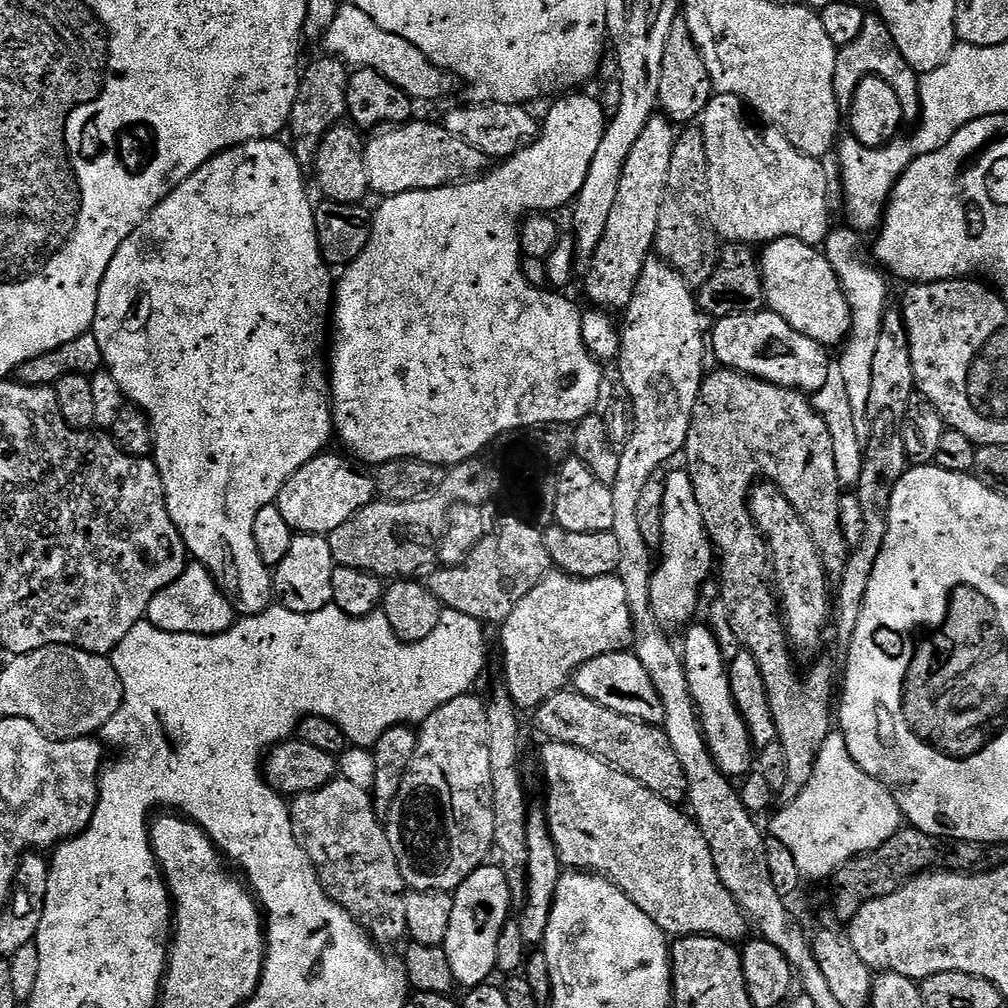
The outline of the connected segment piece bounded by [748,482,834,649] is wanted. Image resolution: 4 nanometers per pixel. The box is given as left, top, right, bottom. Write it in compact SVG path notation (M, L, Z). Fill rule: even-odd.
M760 482L753 487L748 497L748 508L752 511L752 518L756 527L760 529L760 535L766 538L770 553L770 560L776 563L776 584L780 587L779 599L782 601L782 616L786 621L787 631L794 641L795 647L816 648L824 631L828 628L828 619L834 616L834 596L828 593L828 579L830 573L824 567L824 558L814 542L811 530L804 525L804 519L796 512L796 508L782 493L777 484Z

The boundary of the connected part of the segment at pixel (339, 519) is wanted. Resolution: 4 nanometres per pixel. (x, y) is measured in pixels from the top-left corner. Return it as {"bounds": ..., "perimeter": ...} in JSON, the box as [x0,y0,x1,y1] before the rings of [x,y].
{"bounds":[275,454,377,536],"perimeter":[[[321,454],[306,462],[306,466],[295,472],[278,494],[275,506],[282,510],[282,518],[290,522],[293,533],[327,536],[377,499],[376,477],[363,463],[347,455],[328,455]]]}

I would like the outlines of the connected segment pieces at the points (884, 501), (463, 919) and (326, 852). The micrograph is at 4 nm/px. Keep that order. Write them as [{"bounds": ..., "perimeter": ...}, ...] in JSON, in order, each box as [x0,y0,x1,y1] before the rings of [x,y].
[{"bounds":[838,310,916,630],"perimeter":[[[888,310],[878,337],[878,348],[874,353],[868,414],[868,422],[872,424],[872,440],[867,448],[863,449],[864,465],[861,468],[856,492],[866,517],[866,534],[862,534],[862,542],[851,549],[846,575],[843,577],[844,597],[841,600],[839,597],[838,600],[838,620],[840,616],[840,624],[845,630],[855,628],[860,617],[866,590],[874,574],[874,562],[878,562],[878,554],[882,554],[882,546],[886,542],[890,498],[894,494],[894,486],[898,486],[898,482],[910,467],[902,429],[908,403],[916,391],[914,366],[910,358],[910,342],[904,317],[899,311]]]},{"bounds":[442,866,513,990],"perimeter":[[[499,866],[488,867],[475,868],[466,882],[457,886],[452,896],[454,910],[450,914],[450,930],[446,930],[442,945],[446,950],[446,958],[450,958],[450,970],[456,984],[464,987],[464,990],[479,988],[481,984],[487,984],[493,979],[498,938],[513,911],[506,875]]]},{"bounds":[290,778,408,946],"perimeter":[[[337,778],[317,792],[295,797],[291,801],[290,811],[294,838],[298,838],[298,846],[306,850],[312,863],[319,869],[320,881],[328,897],[341,904],[377,944],[389,946],[395,940],[405,939],[408,931],[404,901],[406,885],[398,870],[396,855],[388,841],[387,827],[377,813],[372,793]]]}]

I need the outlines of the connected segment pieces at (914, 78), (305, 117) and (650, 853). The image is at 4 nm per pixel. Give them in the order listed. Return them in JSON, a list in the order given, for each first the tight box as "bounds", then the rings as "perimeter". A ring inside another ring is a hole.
[{"bounds":[834,15,920,124],"perimeter":[[[869,15],[863,22],[862,33],[850,46],[839,49],[835,60],[834,92],[837,102],[842,110],[849,109],[852,105],[853,95],[857,90],[863,76],[878,76],[889,82],[898,95],[900,105],[904,112],[904,121],[908,124],[917,123],[920,119],[920,79],[919,73],[910,66],[902,57],[897,44],[890,34],[886,22],[879,15]]]},{"bounds":[291,54,349,162],"perimeter":[[[324,54],[321,57],[321,60],[314,61],[308,69],[305,67],[301,71],[298,94],[292,107],[291,143],[297,157],[304,162],[311,161],[315,157],[324,135],[343,121],[340,119],[348,116],[349,65],[343,60],[337,60],[335,56]]]},{"bounds":[540,742,750,942],"perimeter":[[[555,742],[545,745],[540,752],[540,764],[548,783],[546,815],[554,846],[565,869],[587,870],[608,877],[669,937],[713,936],[737,942],[749,935],[750,921],[730,890],[720,881],[710,846],[687,811],[646,790],[642,782],[619,772],[612,764],[578,746]]]}]

